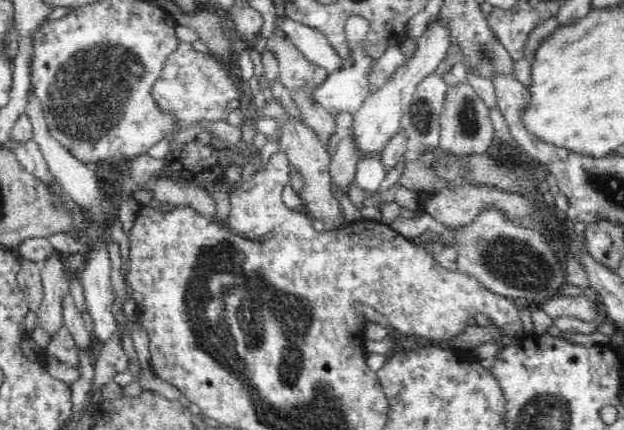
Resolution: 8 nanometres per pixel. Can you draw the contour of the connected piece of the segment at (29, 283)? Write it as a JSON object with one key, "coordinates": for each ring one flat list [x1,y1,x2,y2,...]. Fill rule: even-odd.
{"coordinates":[[18,256,20,268,17,281,29,304,29,310,36,312,44,298,44,285,42,284,41,265]]}

